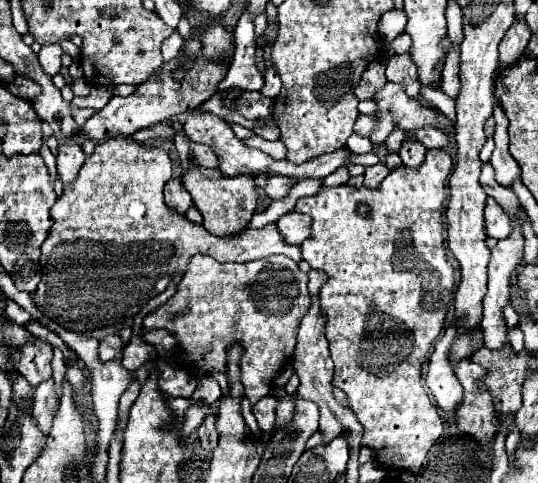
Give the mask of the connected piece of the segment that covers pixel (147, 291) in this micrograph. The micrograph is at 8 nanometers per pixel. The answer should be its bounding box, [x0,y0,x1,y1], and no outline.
[34,138,302,332]

